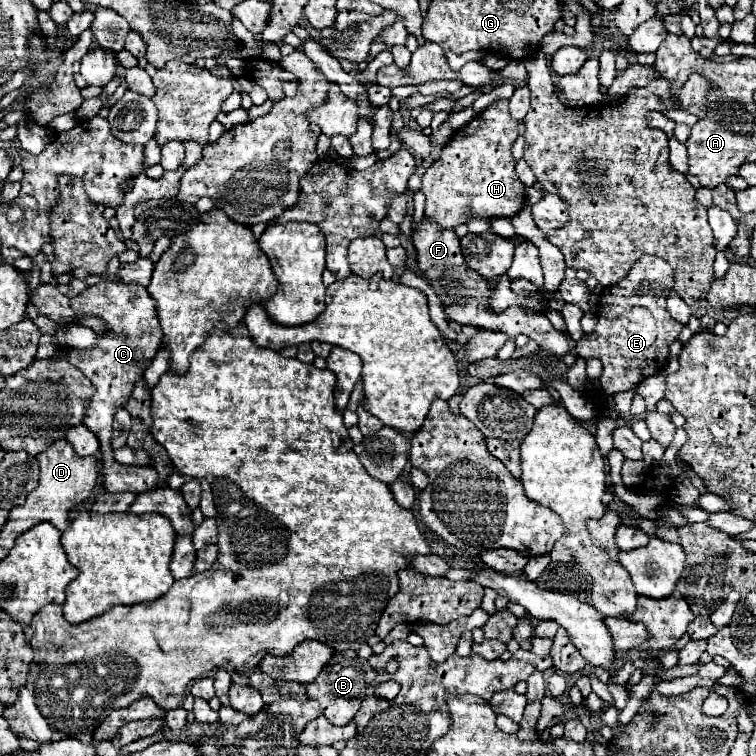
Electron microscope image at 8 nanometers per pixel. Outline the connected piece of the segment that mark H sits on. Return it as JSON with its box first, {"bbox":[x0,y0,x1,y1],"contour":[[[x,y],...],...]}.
{"bbox":[422,100,524,228],"contour":[[[494,100],[472,122],[456,130],[440,158],[426,170],[422,192],[426,194],[426,216],[444,228],[456,228],[470,216],[512,218],[524,206],[524,184],[514,172],[510,148],[518,138],[518,122],[510,118],[508,100]]]}

